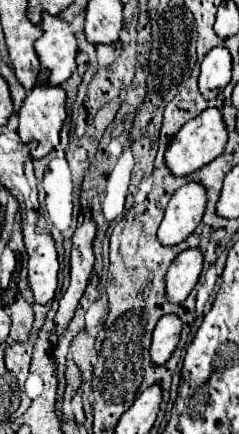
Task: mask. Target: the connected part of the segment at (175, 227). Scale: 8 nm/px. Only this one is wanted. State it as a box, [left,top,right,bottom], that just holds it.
[157,183,207,245]

